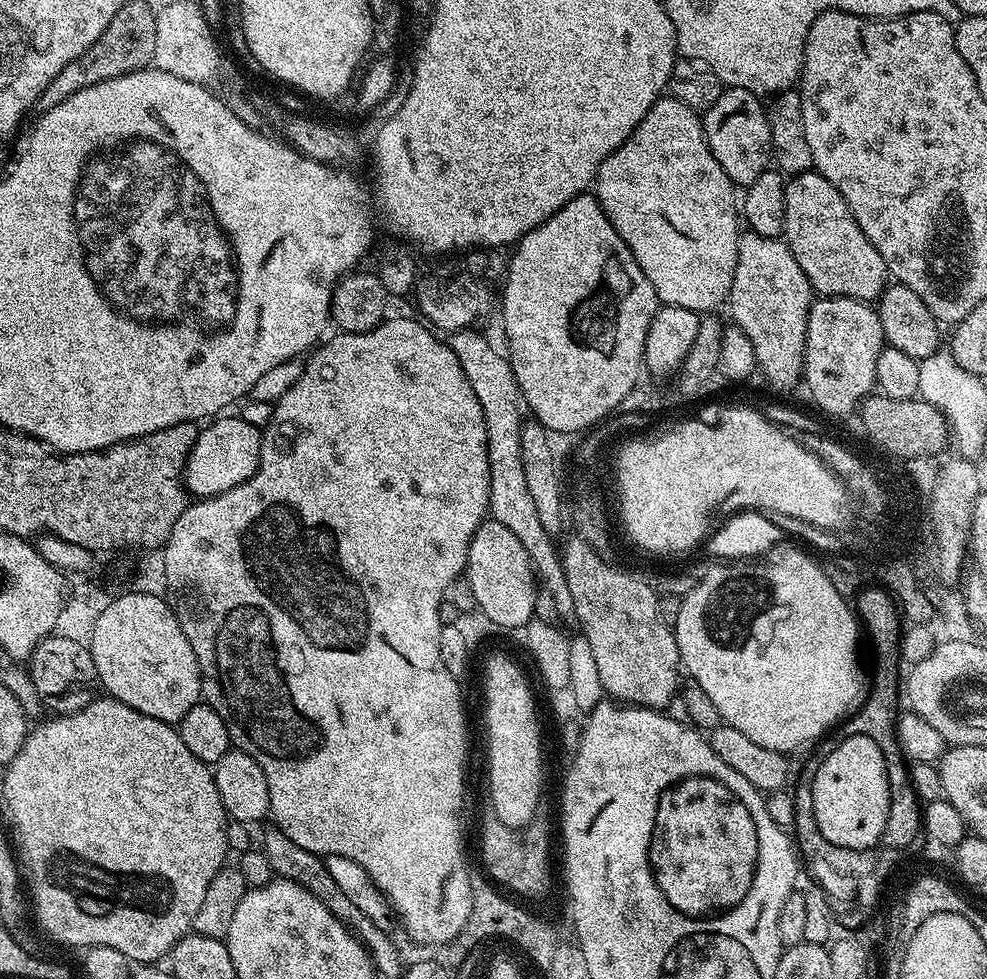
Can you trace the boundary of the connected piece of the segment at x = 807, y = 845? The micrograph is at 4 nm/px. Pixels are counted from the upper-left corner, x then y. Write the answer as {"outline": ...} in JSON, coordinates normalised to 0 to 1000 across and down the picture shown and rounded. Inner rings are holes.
{"outline":[[[875,599],[865,610],[865,624],[877,647],[877,654],[883,657],[883,662],[888,665],[888,687],[884,688],[883,695],[881,691],[881,702],[878,704],[873,718],[850,741],[851,746],[840,749],[824,763],[826,766],[816,778],[809,795],[809,803],[802,809],[805,819],[805,844],[802,847],[802,854],[810,875],[818,891],[820,889],[826,898],[824,900],[828,906],[834,908],[838,913],[848,947],[857,952],[868,951],[867,948],[876,942],[887,925],[892,907],[910,878],[910,872],[904,866],[916,866],[919,862],[926,861],[928,853],[931,855],[934,850],[934,819],[922,799],[920,780],[917,777],[916,769],[912,767],[912,759],[908,753],[908,737],[914,727],[913,622],[904,606],[895,600],[878,601]],[[865,752],[886,754],[886,758],[890,758],[890,766],[894,766],[896,771],[898,791],[904,803],[904,818],[900,828],[900,843],[896,849],[895,861],[901,862],[904,866],[889,864],[873,867],[847,864],[838,859],[829,848],[824,821],[825,793],[829,789],[829,783],[833,782],[833,778],[837,776],[838,771],[846,763],[851,762],[857,754]]]}

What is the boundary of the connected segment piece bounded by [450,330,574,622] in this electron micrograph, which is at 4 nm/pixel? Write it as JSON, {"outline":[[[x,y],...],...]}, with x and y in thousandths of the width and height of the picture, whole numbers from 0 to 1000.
{"outline":[[[462,338],[457,340],[456,350],[462,356],[462,365],[468,370],[468,378],[480,394],[480,402],[484,402],[484,415],[488,415],[488,423],[492,427],[492,447],[494,448],[494,467],[496,468],[496,509],[494,517],[497,530],[509,533],[513,541],[517,541],[529,554],[533,566],[537,570],[546,596],[557,603],[565,621],[568,634],[579,634],[582,630],[582,611],[578,611],[578,598],[573,596],[571,574],[565,563],[564,555],[553,545],[540,508],[533,496],[532,481],[529,480],[529,406],[527,396],[515,371],[514,363],[501,360],[490,343],[478,338]]]}

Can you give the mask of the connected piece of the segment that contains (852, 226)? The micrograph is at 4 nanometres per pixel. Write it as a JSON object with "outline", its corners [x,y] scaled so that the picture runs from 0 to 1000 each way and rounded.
{"outline":[[[826,174],[811,176],[795,187],[792,244],[797,249],[800,259],[804,259],[804,268],[813,272],[813,280],[817,280],[824,299],[831,302],[856,302],[876,308],[888,308],[902,289],[900,273],[898,268],[894,268],[894,259],[890,259],[881,243],[873,239],[853,198],[849,198],[849,194],[845,194],[845,190],[841,190],[841,186],[837,186],[837,182],[833,182],[831,176]]]}

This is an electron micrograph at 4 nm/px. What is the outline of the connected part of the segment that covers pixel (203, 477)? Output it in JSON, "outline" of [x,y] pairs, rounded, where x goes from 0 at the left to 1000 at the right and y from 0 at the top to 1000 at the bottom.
{"outline":[[[242,423],[231,424],[224,424],[204,436],[203,446],[193,460],[186,477],[186,496],[196,508],[220,507],[229,501],[237,501],[237,496],[245,496],[245,492],[252,490],[261,480],[264,438],[253,435],[253,431],[246,429]]]}

